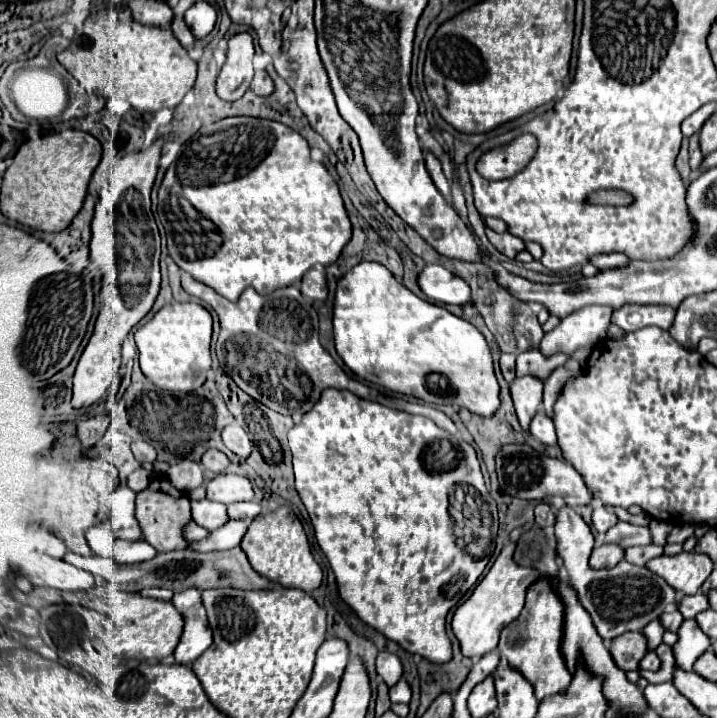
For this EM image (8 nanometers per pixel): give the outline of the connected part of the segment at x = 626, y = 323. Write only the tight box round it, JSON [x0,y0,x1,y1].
[612,305,676,333]

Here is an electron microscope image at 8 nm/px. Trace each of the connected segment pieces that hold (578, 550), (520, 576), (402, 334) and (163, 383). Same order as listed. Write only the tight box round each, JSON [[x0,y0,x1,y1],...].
[[554,505,676,643],[452,543,538,659],[336,261,500,417],[136,303,212,393]]

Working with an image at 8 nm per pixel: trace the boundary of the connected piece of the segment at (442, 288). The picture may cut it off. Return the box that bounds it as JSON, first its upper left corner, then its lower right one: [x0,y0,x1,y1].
[418,265,470,305]

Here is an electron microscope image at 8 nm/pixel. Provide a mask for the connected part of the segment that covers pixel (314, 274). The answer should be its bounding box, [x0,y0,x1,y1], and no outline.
[300,269,328,301]

